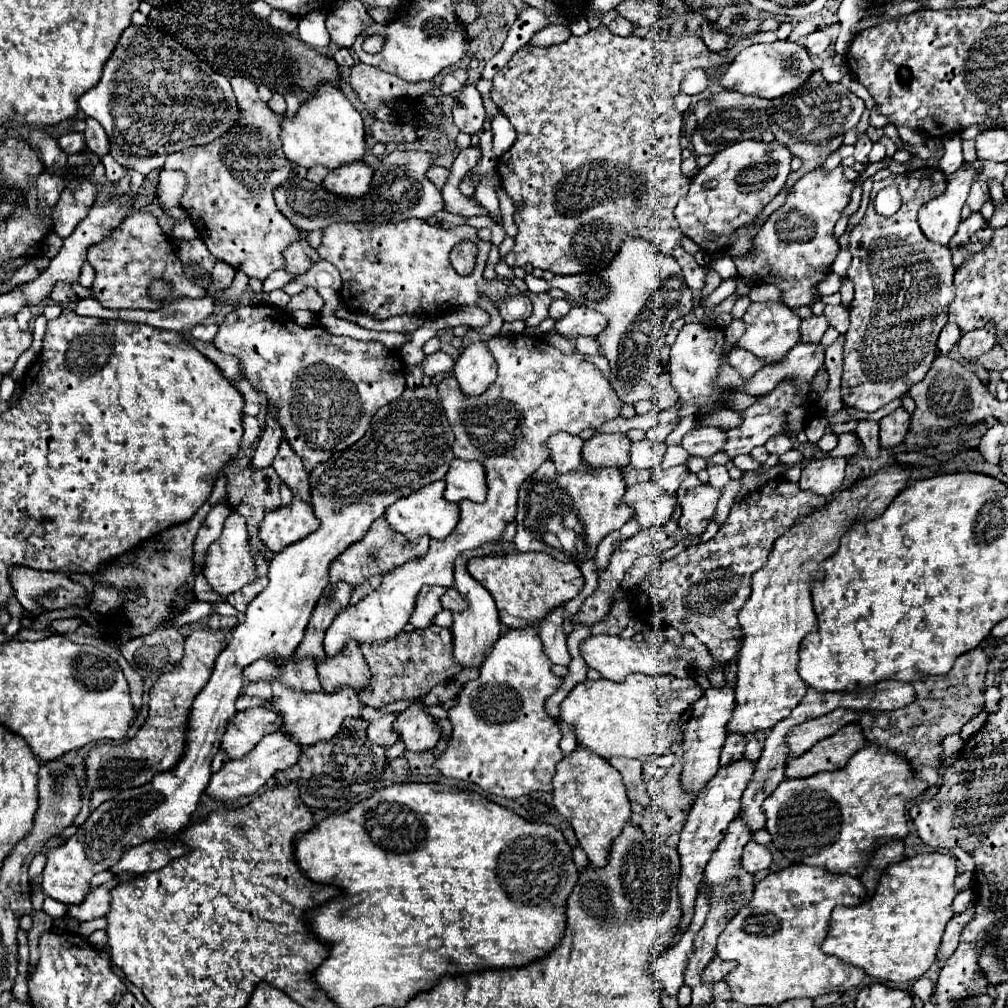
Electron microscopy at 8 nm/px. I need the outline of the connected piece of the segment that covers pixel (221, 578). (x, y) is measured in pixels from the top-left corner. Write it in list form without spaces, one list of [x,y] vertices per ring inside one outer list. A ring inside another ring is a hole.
[[[233,511],[223,525],[223,533],[217,541],[211,543],[211,547],[207,549],[207,557],[205,557],[205,567],[203,567],[203,575],[209,581],[209,585],[213,587],[215,593],[219,593],[223,599],[235,591],[241,591],[245,585],[253,583],[257,579],[257,571],[255,571],[255,559],[253,553],[249,549],[249,535],[247,535],[247,521],[245,517],[241,517],[237,511]]]

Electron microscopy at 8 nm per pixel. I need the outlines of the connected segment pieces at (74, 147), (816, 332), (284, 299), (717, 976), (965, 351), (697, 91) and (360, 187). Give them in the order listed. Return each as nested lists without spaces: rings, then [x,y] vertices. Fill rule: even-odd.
[[[67,133],[59,139],[59,149],[65,153],[79,153],[85,147],[83,133]]]
[[[813,315],[801,321],[801,341],[803,343],[819,343],[823,333],[827,331],[829,321],[825,315]]]
[[[278,289],[269,293],[269,301],[268,304],[277,306],[280,309],[285,309],[287,304],[289,303],[291,297],[287,295],[283,290]]]
[[[715,957],[709,965],[707,971],[703,971],[703,983],[719,983],[725,979],[727,973],[731,973],[737,967],[735,961],[723,961],[719,957]]]
[[[987,323],[983,329],[975,329],[971,333],[965,333],[957,347],[965,359],[975,361],[983,353],[987,353],[993,345],[995,345],[995,325]]]
[[[701,69],[689,71],[689,75],[681,83],[681,91],[687,95],[701,95],[703,91],[707,91],[707,87],[709,87],[709,79],[707,73]]]
[[[349,163],[347,167],[331,171],[325,177],[323,187],[345,199],[361,199],[363,195],[369,193],[371,179],[373,179],[373,169],[369,165]]]

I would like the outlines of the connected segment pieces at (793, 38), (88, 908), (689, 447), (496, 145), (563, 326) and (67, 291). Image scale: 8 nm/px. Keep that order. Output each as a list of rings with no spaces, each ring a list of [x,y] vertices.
[[[800,21],[795,27],[788,38],[790,42],[798,42],[802,38],[807,37],[810,33],[815,32],[817,29],[815,26],[810,25],[809,21]]]
[[[103,883],[103,885],[95,887],[87,895],[87,901],[83,901],[81,905],[69,907],[71,917],[79,919],[81,923],[83,921],[91,921],[95,917],[105,917],[107,911],[109,911],[109,903],[111,903],[111,889],[113,889],[111,883]]]
[[[695,427],[683,437],[681,447],[689,455],[699,455],[699,457],[709,459],[711,455],[715,455],[721,449],[723,443],[725,443],[725,435],[721,429],[717,429],[717,427],[703,427],[703,429]]]
[[[499,113],[491,121],[491,131],[493,131],[493,151],[495,151],[495,155],[503,155],[505,151],[509,151],[511,145],[515,143],[515,129],[509,123],[509,119]]]
[[[575,305],[563,319],[555,323],[555,331],[565,337],[579,337],[579,335],[591,335],[595,337],[605,327],[603,315],[597,311],[591,311],[583,305]]]
[[[57,283],[57,285],[55,285],[55,291],[51,291],[51,301],[59,303],[59,305],[67,305],[67,303],[79,301],[79,297],[77,297],[77,293],[73,291],[71,285],[67,285],[67,283]]]

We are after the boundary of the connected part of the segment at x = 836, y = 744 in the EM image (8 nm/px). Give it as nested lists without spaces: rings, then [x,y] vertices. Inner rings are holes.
[[[851,723],[847,727],[841,727],[835,735],[819,741],[811,751],[791,757],[785,767],[787,779],[797,777],[811,777],[821,771],[833,771],[843,769],[853,753],[857,753],[865,745],[865,737],[859,725]]]

